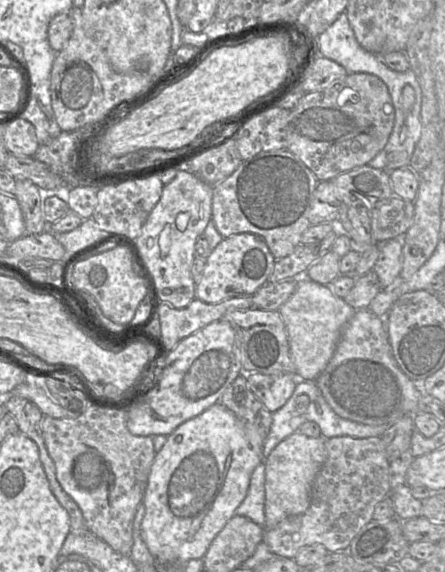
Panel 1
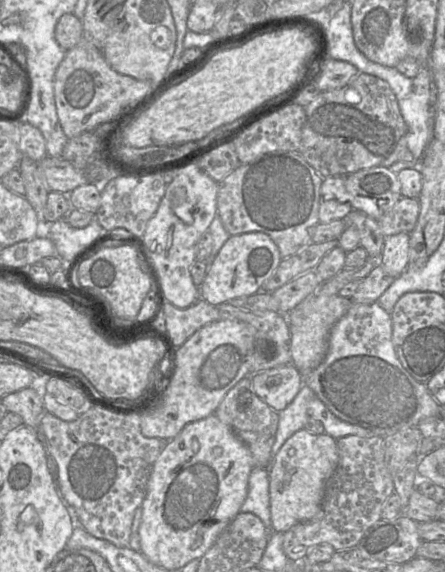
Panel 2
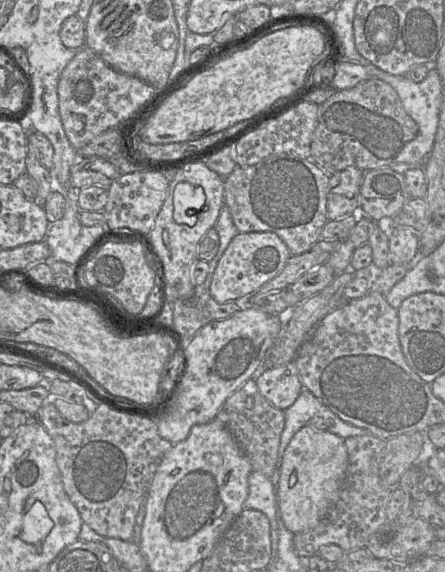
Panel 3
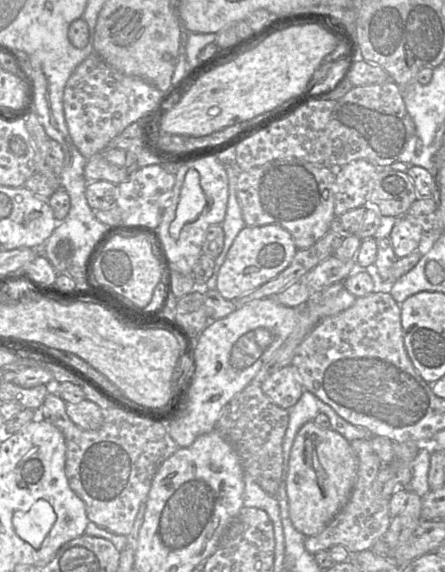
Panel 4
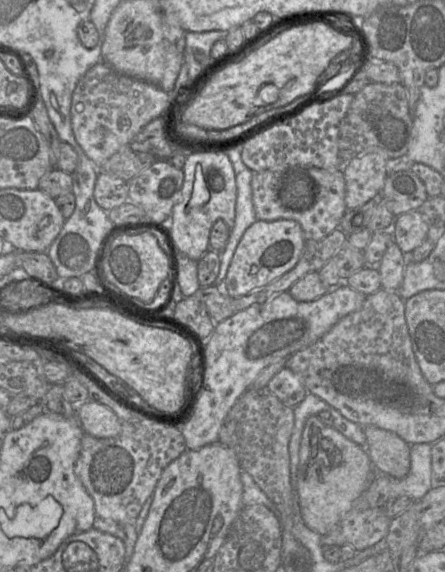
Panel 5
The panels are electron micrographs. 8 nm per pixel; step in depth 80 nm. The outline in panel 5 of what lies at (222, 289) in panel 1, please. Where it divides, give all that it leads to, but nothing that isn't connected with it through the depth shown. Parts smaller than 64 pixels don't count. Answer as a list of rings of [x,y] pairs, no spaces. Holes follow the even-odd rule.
[[[257,220],[247,228],[236,247],[223,281],[223,292],[229,298],[244,296],[280,278],[295,267],[305,245],[306,239],[298,222]]]

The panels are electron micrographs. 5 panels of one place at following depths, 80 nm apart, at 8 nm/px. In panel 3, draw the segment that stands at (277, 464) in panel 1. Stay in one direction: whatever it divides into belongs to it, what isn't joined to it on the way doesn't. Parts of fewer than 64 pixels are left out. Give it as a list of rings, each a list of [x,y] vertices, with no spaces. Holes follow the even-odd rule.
[[[305,425],[290,440],[279,465],[277,510],[293,534],[314,528],[333,507],[346,475],[348,453],[344,440]]]

